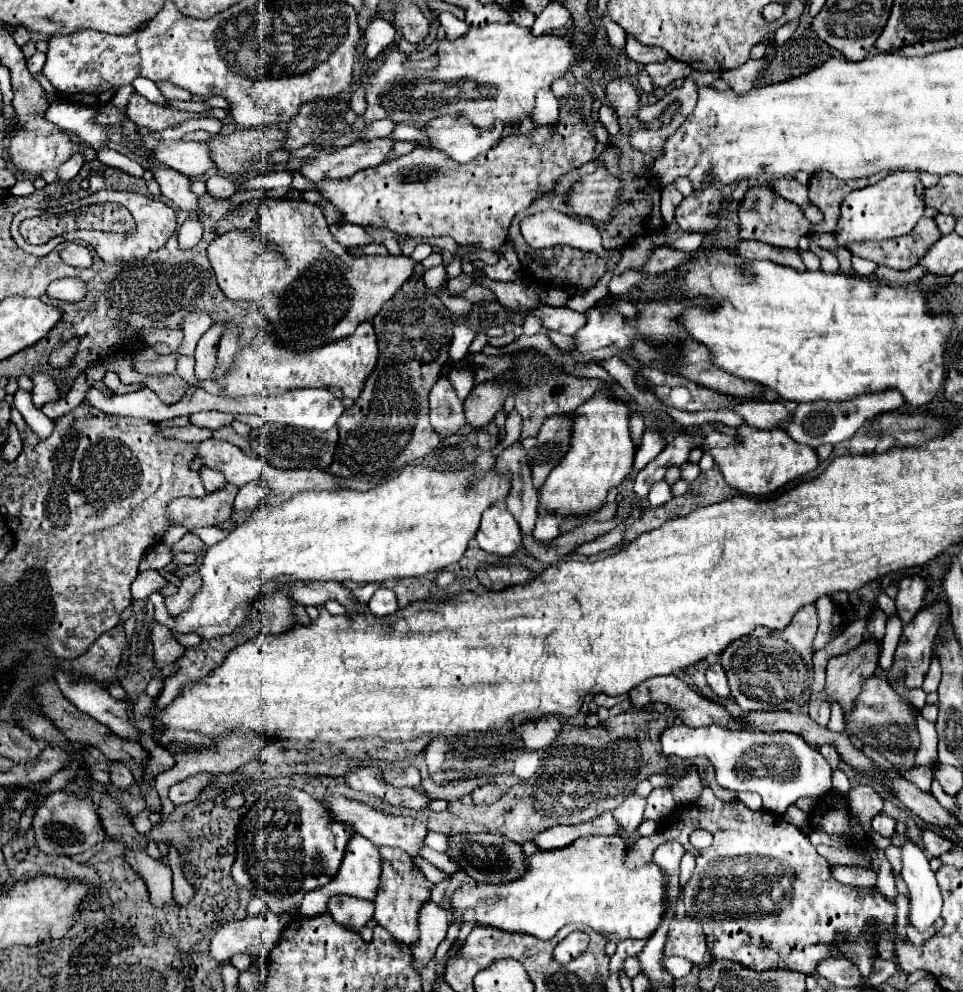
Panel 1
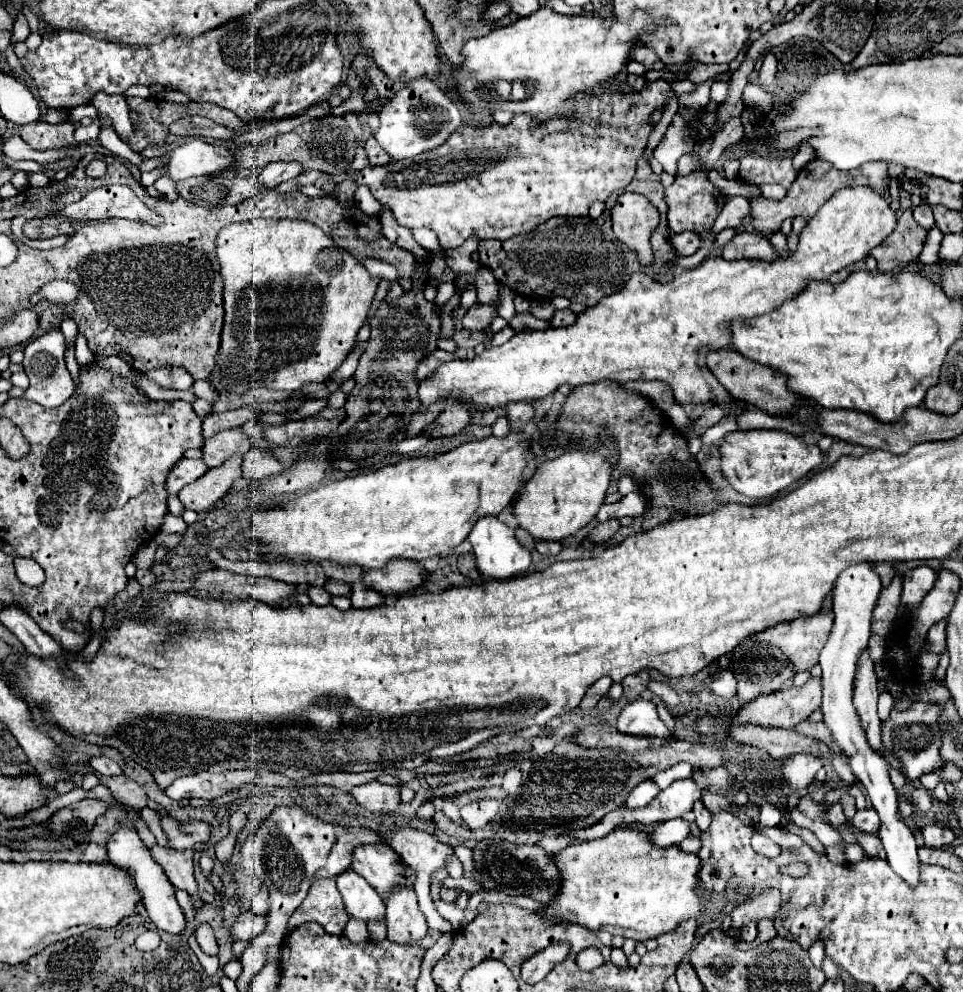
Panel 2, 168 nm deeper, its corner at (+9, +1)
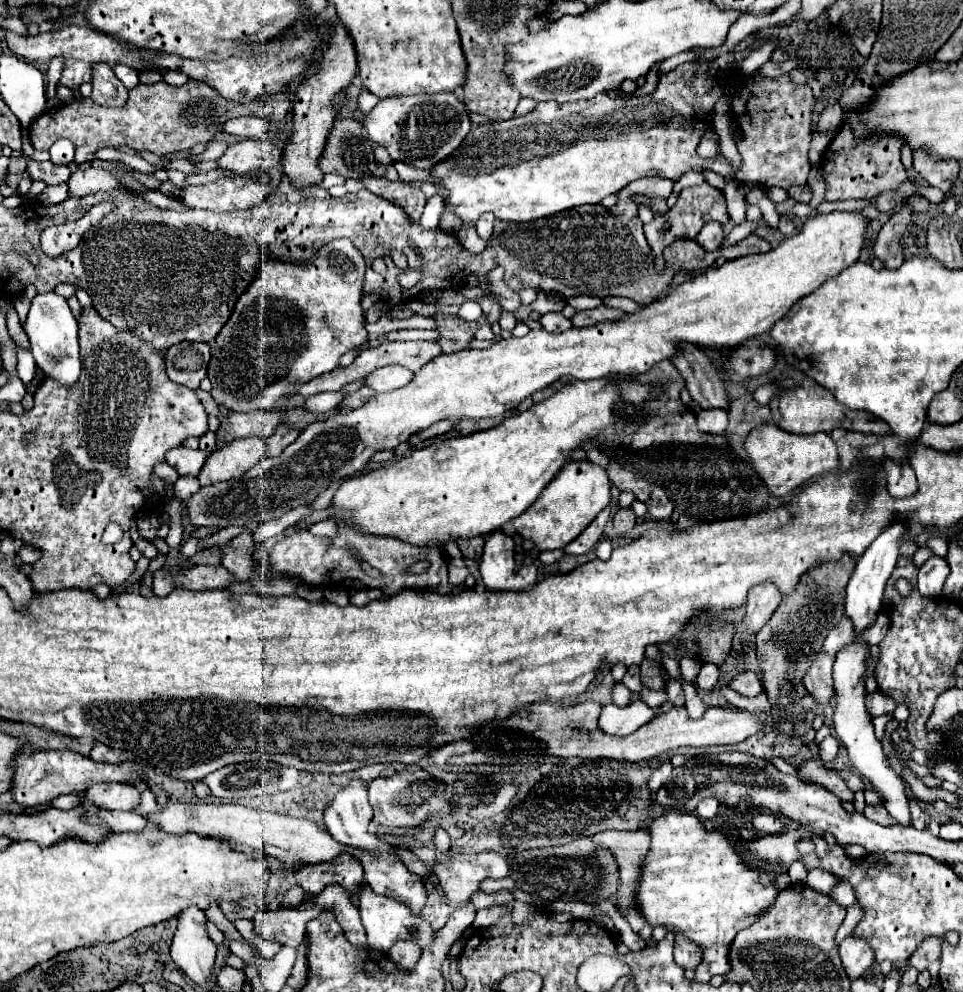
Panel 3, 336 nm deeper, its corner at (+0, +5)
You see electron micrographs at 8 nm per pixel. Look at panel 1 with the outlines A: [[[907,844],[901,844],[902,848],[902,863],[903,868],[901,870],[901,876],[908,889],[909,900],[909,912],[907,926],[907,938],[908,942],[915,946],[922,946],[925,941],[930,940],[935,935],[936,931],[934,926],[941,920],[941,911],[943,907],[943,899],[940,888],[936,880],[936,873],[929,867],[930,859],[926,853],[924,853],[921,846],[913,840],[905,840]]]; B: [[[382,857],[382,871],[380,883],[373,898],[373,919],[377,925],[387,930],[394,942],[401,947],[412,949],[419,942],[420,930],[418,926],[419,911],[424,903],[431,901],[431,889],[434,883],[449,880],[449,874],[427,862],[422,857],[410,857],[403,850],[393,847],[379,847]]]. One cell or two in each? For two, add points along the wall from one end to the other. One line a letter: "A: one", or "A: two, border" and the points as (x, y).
A: two, border (909, 925), (918, 931), (925, 931), (932, 927)
B: two, border (412, 857), (413, 864), (434, 882)

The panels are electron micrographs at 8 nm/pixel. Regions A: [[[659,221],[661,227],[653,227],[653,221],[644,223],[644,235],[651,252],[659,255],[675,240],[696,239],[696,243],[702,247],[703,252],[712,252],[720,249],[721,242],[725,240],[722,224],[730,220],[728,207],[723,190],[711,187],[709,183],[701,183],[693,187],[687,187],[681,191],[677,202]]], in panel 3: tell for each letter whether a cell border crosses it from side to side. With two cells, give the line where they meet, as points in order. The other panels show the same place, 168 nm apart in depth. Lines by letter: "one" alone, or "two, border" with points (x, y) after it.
A: two, border (722, 223), (708, 221), (698, 231), (695, 238)

